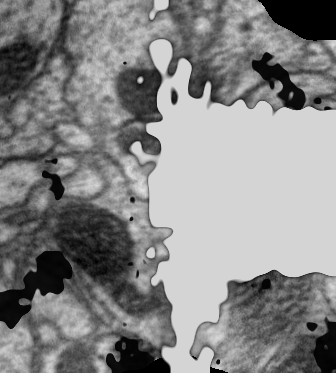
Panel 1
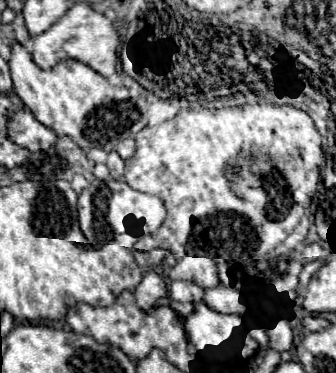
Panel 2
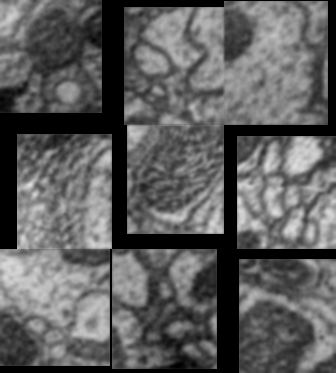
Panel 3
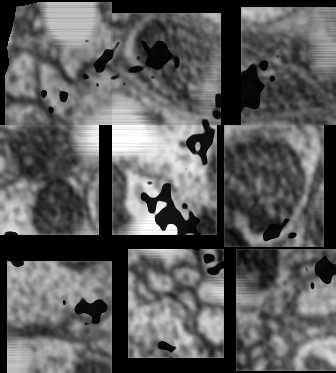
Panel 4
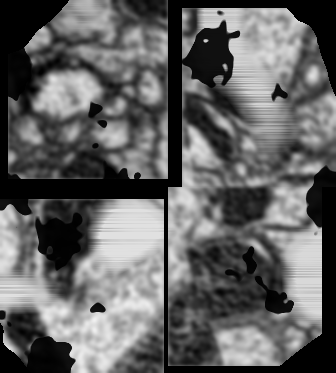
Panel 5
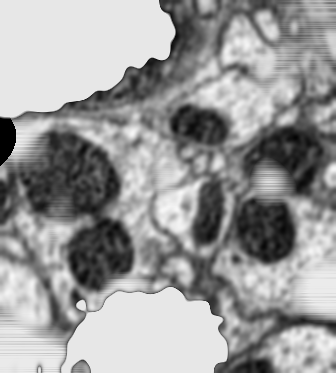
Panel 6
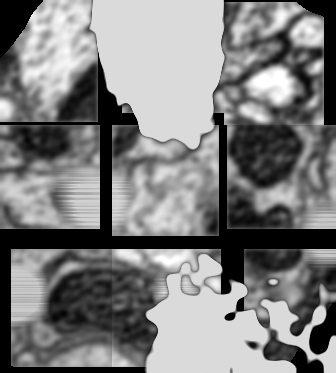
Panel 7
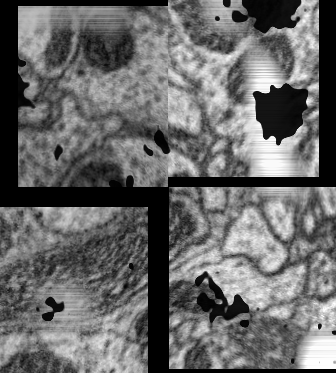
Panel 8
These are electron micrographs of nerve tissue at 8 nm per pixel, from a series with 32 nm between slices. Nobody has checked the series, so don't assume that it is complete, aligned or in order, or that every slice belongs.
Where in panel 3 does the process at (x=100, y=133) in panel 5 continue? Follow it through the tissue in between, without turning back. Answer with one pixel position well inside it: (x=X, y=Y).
(x=273, y=193)

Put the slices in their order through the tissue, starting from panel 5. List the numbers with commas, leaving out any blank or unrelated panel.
5, 1, 2, 7, 3, 4, 8, 6

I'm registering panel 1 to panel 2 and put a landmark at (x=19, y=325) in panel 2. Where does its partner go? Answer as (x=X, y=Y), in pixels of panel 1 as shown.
(x=63, y=8)

